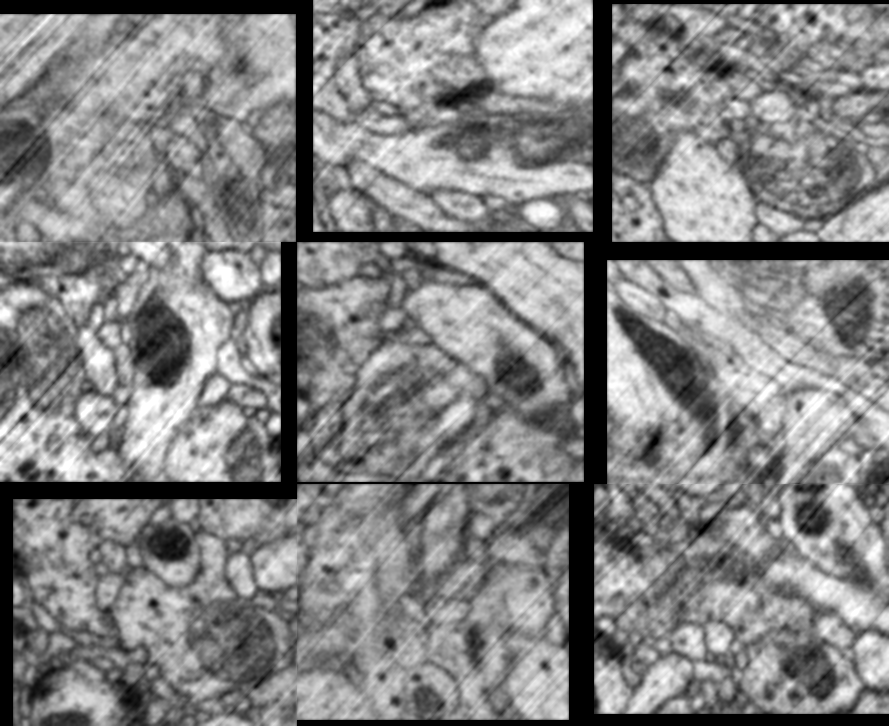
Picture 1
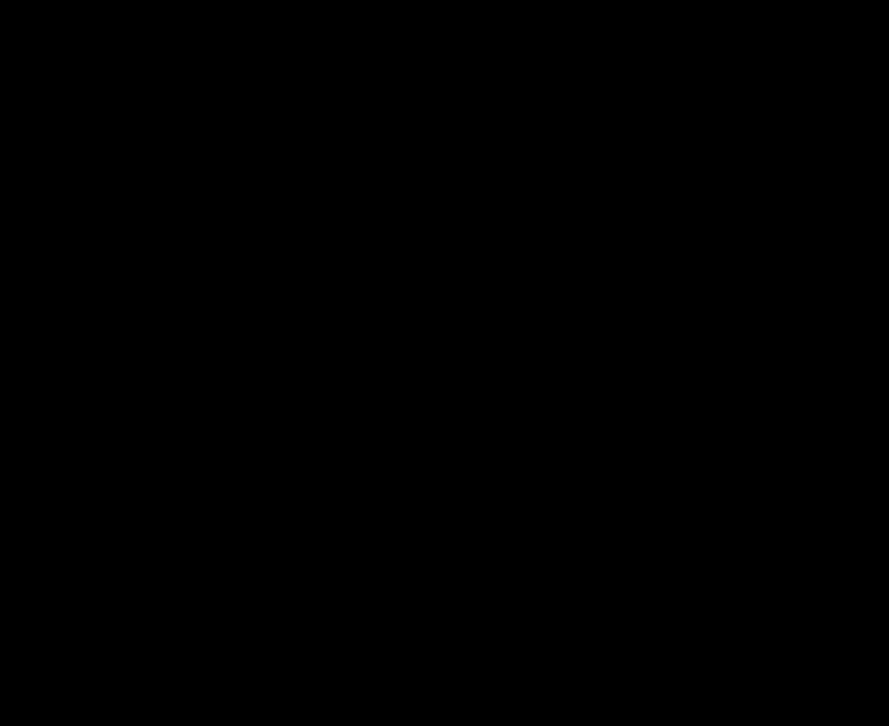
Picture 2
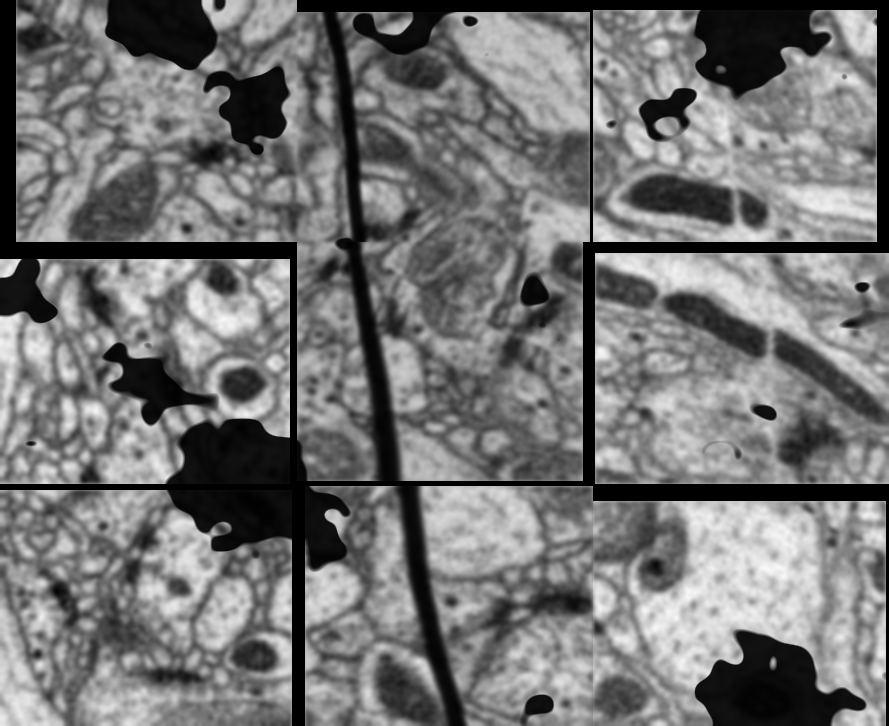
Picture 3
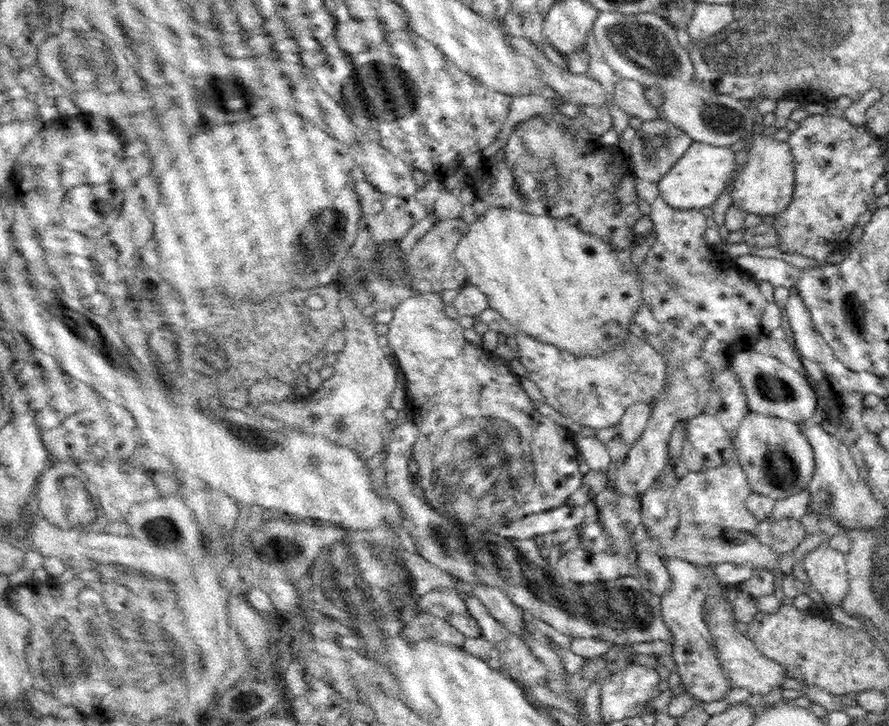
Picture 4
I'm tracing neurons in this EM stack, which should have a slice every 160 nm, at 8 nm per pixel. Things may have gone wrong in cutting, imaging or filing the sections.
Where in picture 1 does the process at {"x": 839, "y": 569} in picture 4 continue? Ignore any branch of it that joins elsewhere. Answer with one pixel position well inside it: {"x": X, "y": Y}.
{"x": 100, "y": 366}

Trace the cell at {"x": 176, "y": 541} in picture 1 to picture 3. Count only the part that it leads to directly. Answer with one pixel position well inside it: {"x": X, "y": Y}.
{"x": 240, "y": 387}

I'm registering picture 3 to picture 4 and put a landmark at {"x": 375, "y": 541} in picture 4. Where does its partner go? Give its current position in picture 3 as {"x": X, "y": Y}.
{"x": 568, "y": 206}

